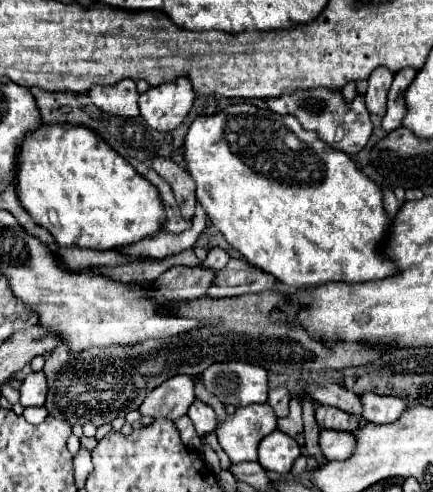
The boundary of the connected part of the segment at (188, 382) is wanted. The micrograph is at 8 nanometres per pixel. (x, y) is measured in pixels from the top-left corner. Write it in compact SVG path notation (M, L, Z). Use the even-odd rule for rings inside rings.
M176 375L156 387L140 405L142 415L150 415L154 419L178 419L188 413L194 403L194 381L188 375Z

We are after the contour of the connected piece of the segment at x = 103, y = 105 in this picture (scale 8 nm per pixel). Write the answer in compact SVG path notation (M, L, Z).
M122 79L116 85L94 85L88 91L92 103L102 111L120 117L138 115L138 91L132 79Z

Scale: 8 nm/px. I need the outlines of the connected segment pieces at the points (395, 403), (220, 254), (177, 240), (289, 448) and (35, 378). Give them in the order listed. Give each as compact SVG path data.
M378 393L360 395L360 403L364 409L364 419L380 425L396 421L402 415L402 411L408 407L400 397L388 397Z
M214 247L210 253L208 253L208 257L200 263L200 267L204 267L204 269L212 269L212 271L220 271L226 263L228 263L228 253L224 251L224 249L220 249L220 247Z
M196 207L196 217L192 221L192 227L182 231L182 233L168 233L168 231L158 231L156 235L150 235L148 239L136 243L134 247L120 247L116 251L126 253L126 255L139 258L164 259L174 255L184 249L192 249L192 245L198 241L200 233L206 227L206 211Z
M272 431L260 441L258 463L266 471L276 471L280 475L290 473L294 459L300 455L300 445L282 431Z
M42 371L30 373L20 387L20 403L24 407L40 407L46 401L46 377Z

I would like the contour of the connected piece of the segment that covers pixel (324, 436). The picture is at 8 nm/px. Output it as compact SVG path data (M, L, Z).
M322 429L320 431L320 451L326 459L348 459L354 447L354 435L346 431L332 431Z

